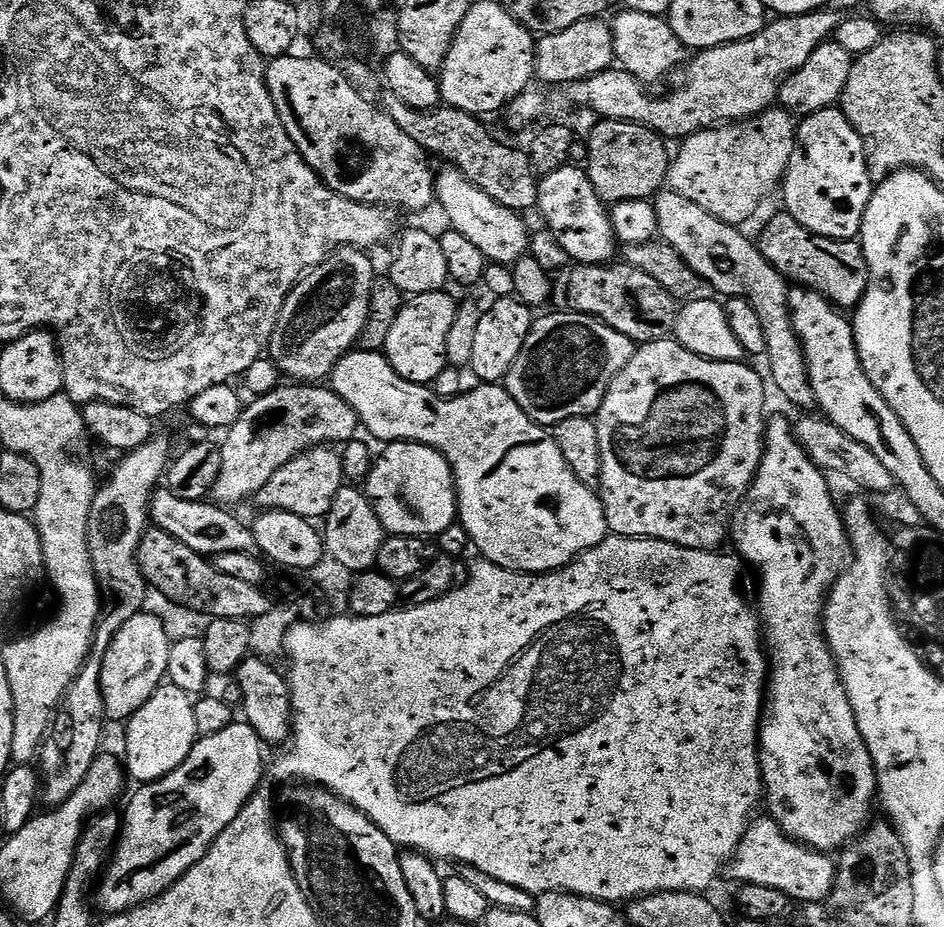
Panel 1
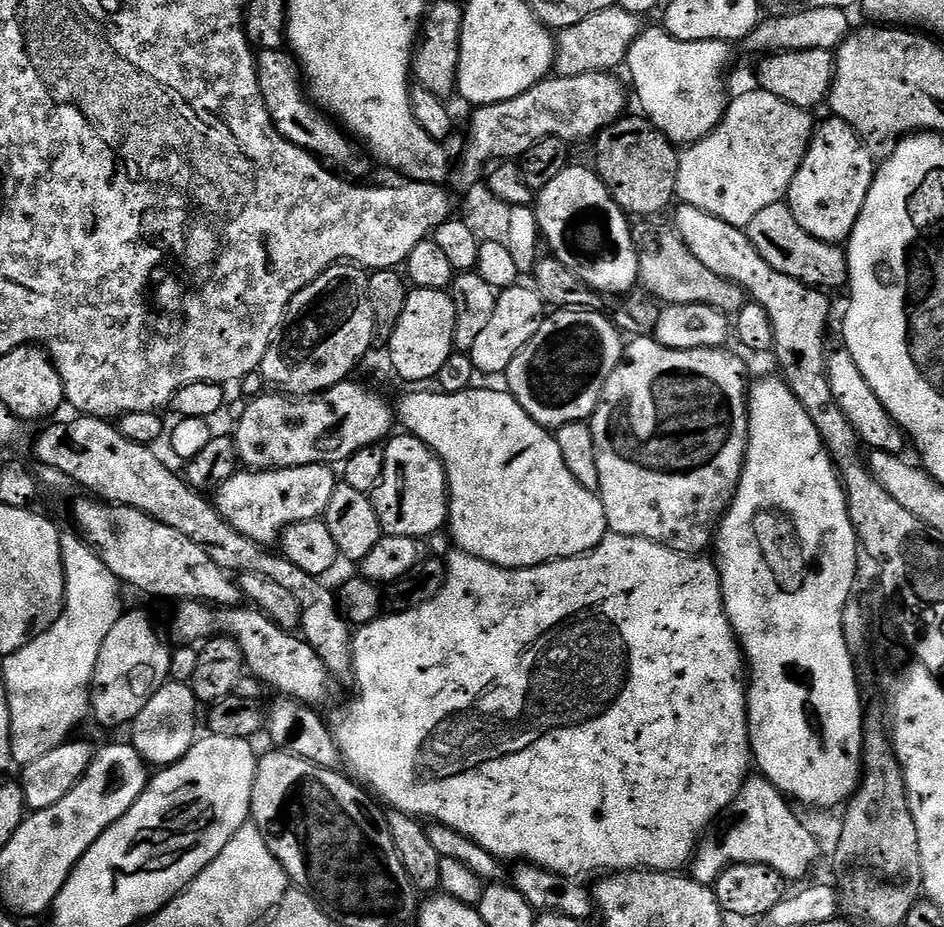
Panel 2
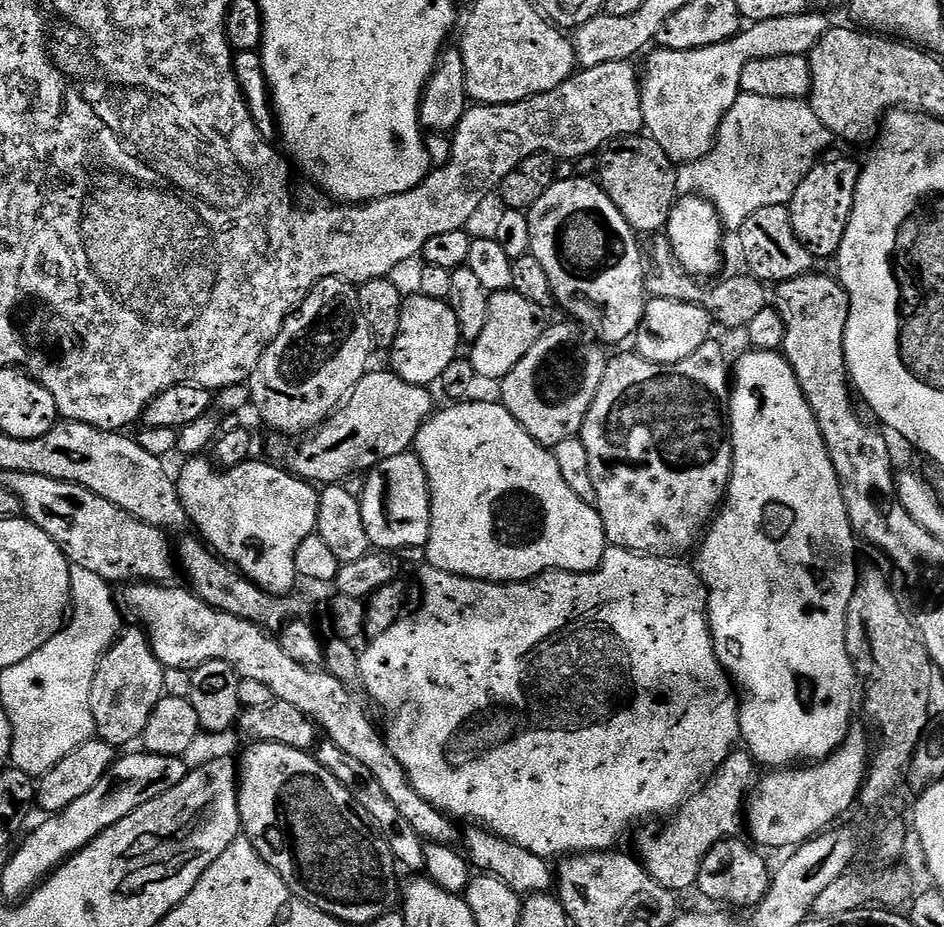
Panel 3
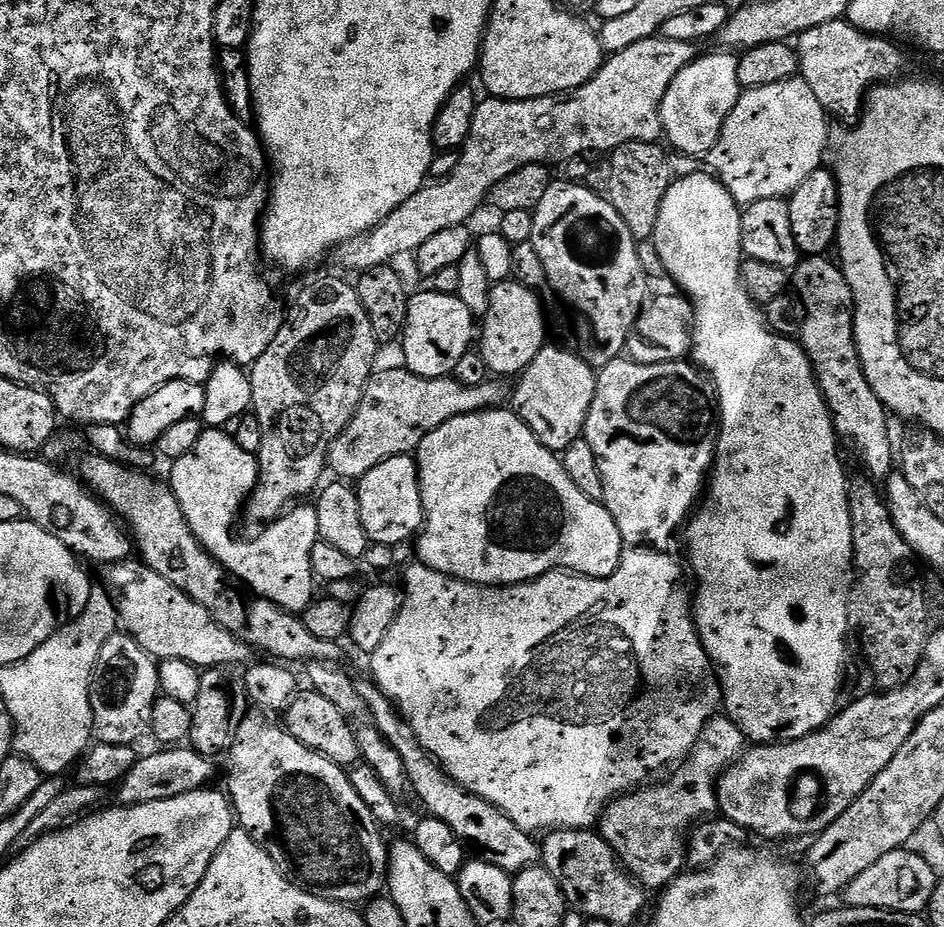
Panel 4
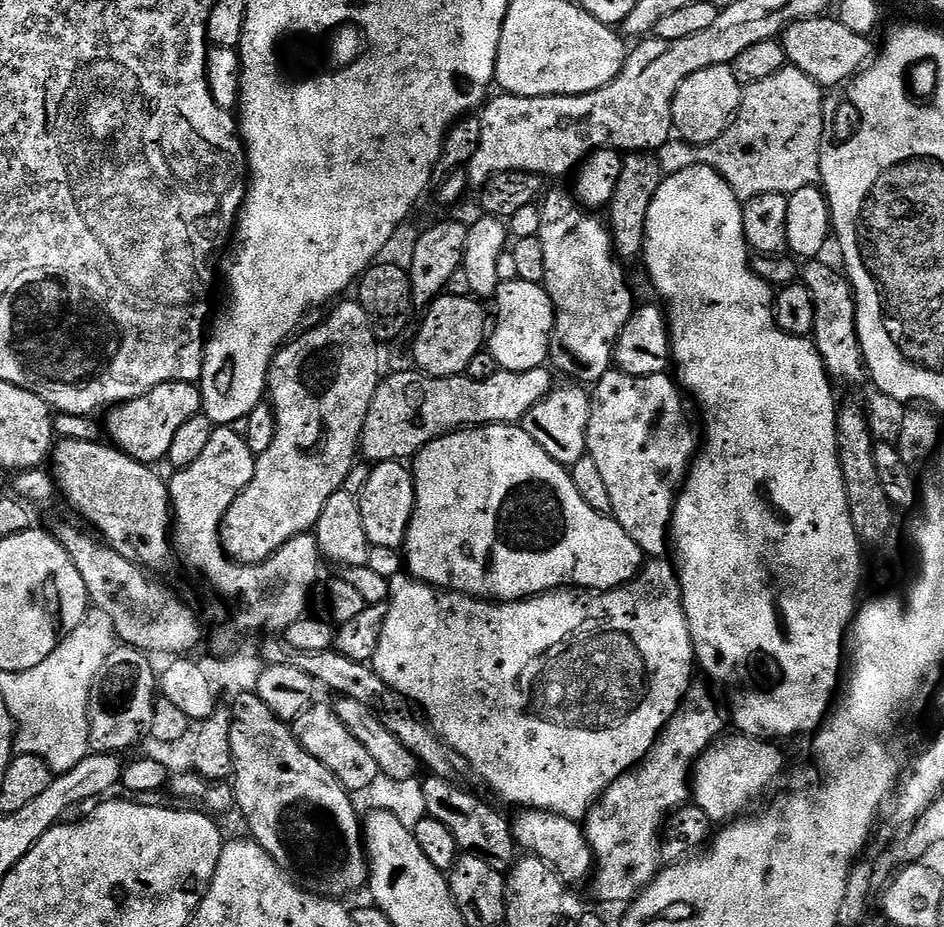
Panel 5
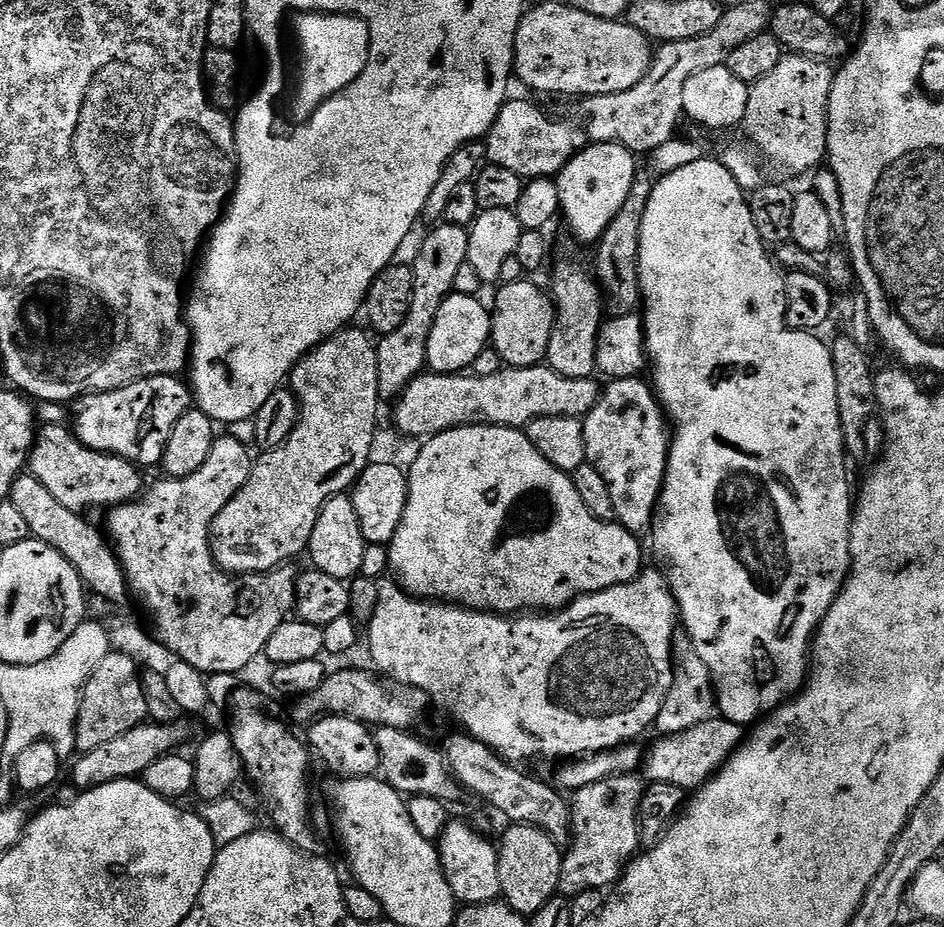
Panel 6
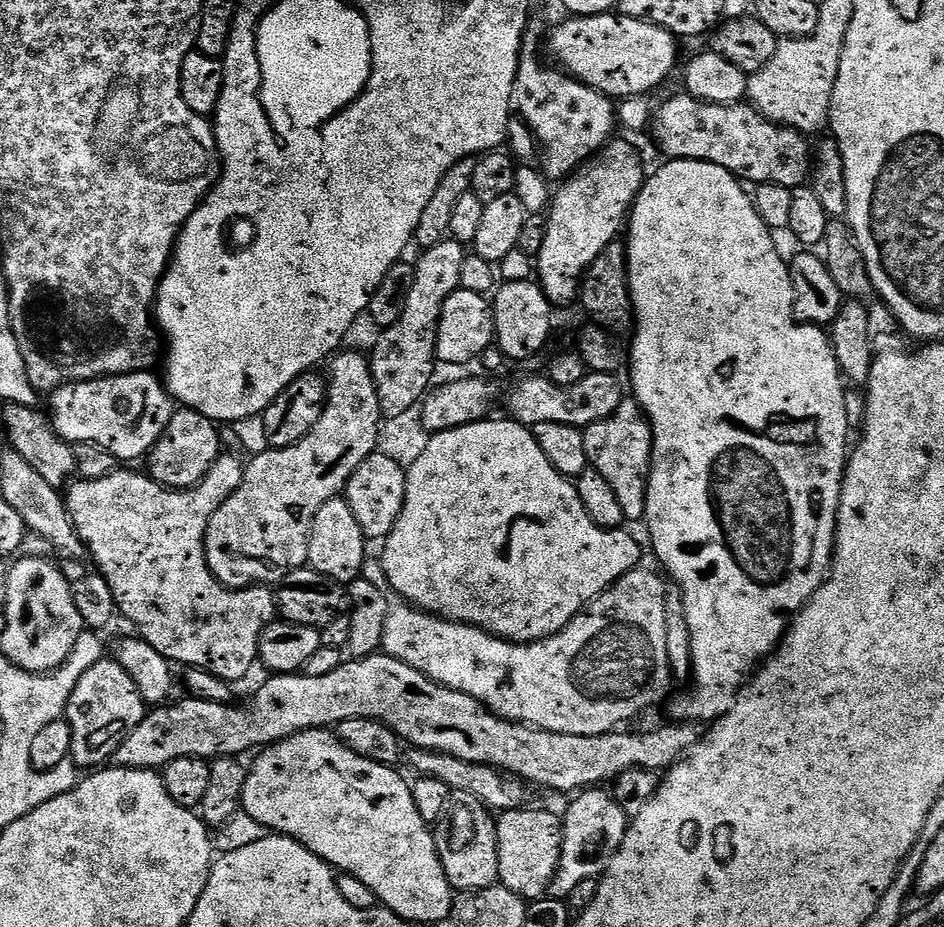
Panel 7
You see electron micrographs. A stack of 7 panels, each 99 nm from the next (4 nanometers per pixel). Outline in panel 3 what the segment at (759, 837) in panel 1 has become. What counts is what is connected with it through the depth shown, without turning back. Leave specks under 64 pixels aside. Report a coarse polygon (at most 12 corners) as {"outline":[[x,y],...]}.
{"outline":[[733,750],[638,859],[674,890],[697,883],[706,854],[746,824],[758,761]]}

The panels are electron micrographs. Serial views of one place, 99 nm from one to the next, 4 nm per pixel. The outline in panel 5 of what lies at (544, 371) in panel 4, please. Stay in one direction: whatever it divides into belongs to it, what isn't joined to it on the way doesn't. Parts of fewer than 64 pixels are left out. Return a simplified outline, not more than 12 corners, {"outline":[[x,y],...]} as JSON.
{"outline":[[557,383],[522,427],[550,458],[571,466],[588,451],[592,397]]}

